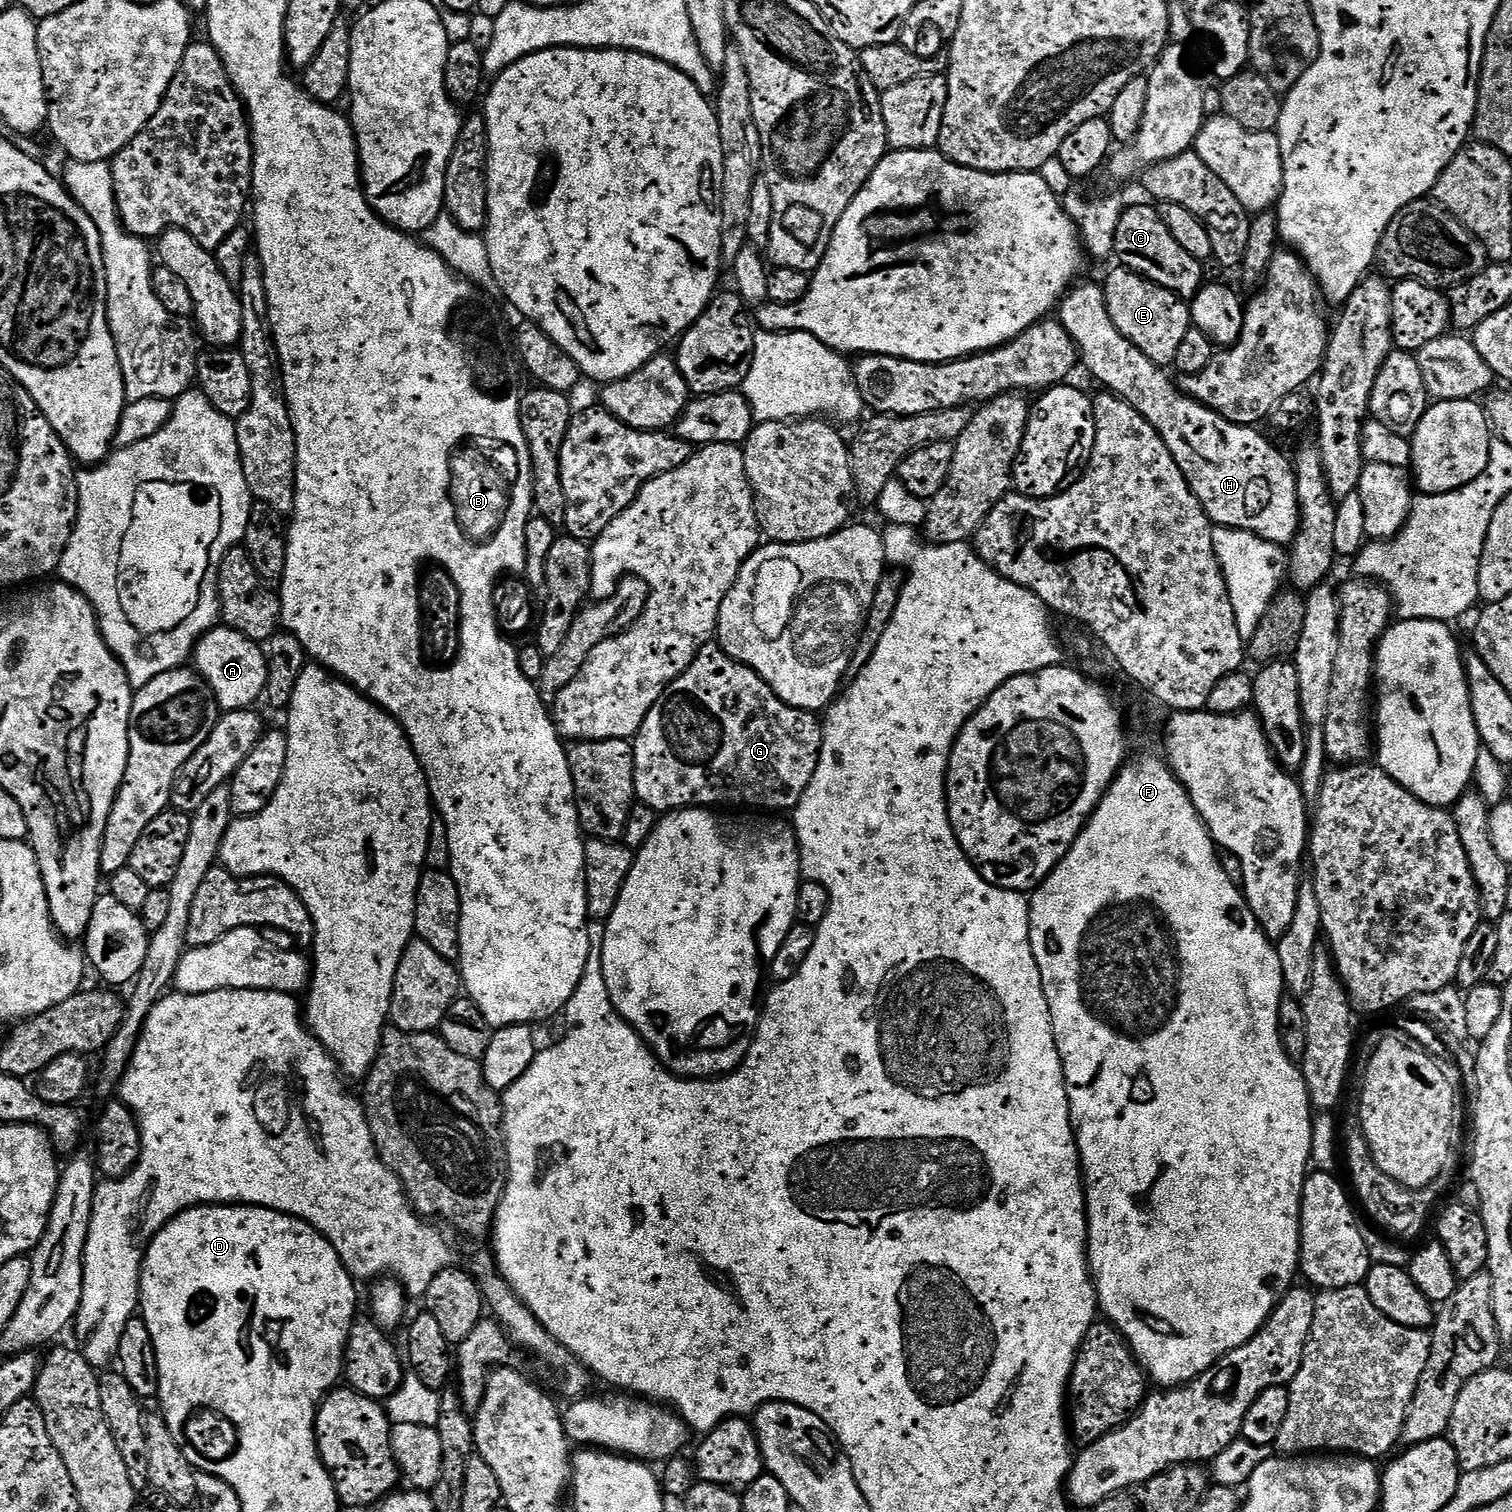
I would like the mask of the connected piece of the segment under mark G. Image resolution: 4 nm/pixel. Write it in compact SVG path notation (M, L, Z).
M709 642L700 649L700 653L690 662L690 666L668 689L654 702L650 714L642 722L634 737L634 790L639 803L650 806L658 814L679 812L681 808L697 806L720 806L716 804L749 804L752 808L769 808L769 813L784 814L795 809L796 803L804 795L806 786L810 786L810 778L814 778L814 770L818 766L818 758L824 741L822 720L817 713L807 712L801 708L790 706L774 694L774 690L759 676L753 668L739 664L730 658L720 647L719 643Z

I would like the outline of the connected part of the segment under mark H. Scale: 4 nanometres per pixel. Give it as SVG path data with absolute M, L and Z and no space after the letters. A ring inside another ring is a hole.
M1099 283L1079 284L1060 301L1058 319L1066 328L1066 334L1074 338L1083 367L1085 364L1092 371L1093 378L1104 384L1100 386L1119 396L1134 410L1138 410L1138 414L1142 414L1142 418L1146 418L1146 422L1154 426L1162 442L1166 442L1174 462L1178 462L1186 482L1192 487L1192 493L1204 507L1204 512L1213 525L1246 530L1258 538L1266 538L1266 542L1281 546L1291 545L1296 539L1296 531L1300 529L1300 507L1293 461L1289 457L1287 460L1262 433L1256 432L1260 430L1243 424L1232 424L1205 404L1184 395L1174 380L1164 373L1167 371L1161 365L1150 362L1150 358L1146 358L1146 354L1142 354L1142 350L1138 350L1134 342L1127 340L1118 330L1118 326L1114 326L1104 301L1103 287Z

